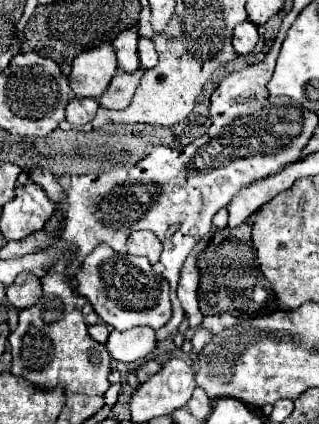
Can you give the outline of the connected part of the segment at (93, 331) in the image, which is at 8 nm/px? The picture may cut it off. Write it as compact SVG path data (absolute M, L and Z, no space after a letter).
M102 322L102 324L96 324L96 326L88 326L88 332L90 332L90 336L92 336L96 342L104 344L106 338L108 338L108 334L110 334L110 328Z

